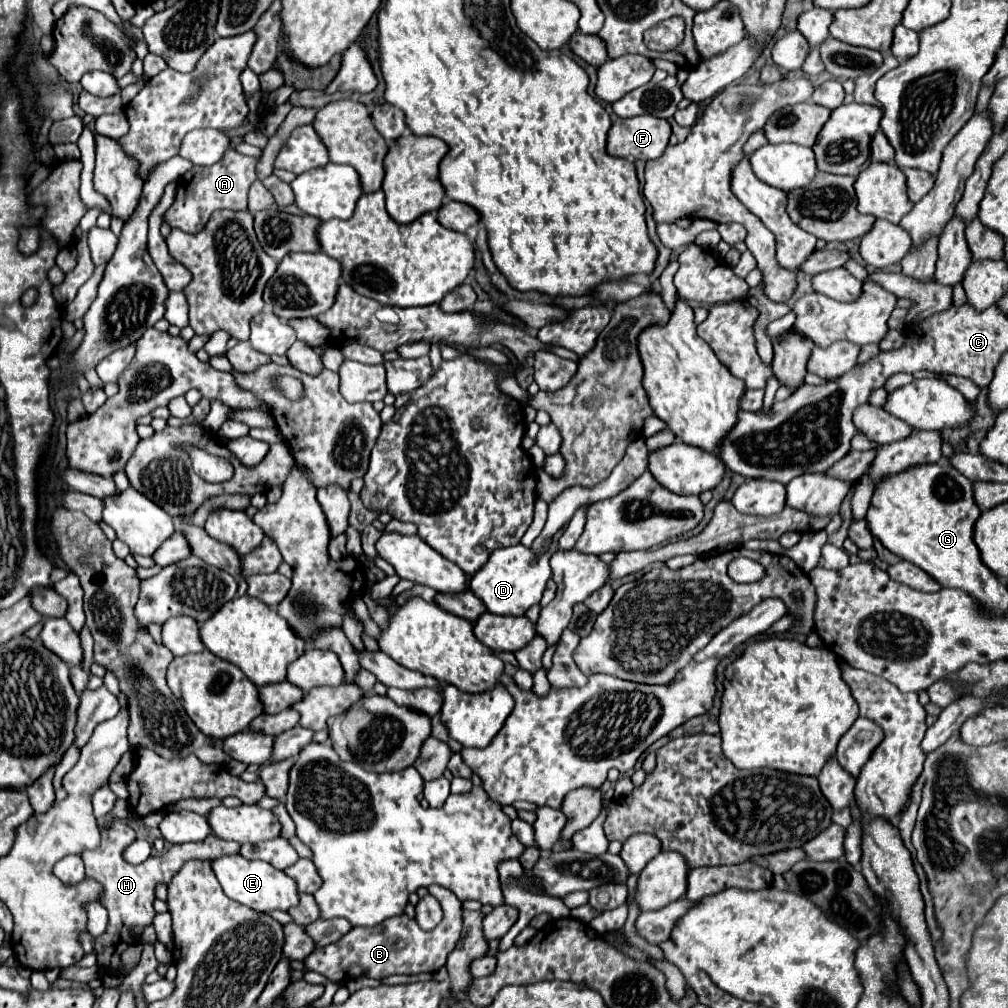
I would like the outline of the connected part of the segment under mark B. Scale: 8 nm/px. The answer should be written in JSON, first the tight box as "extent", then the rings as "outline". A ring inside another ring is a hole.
{"extent":[306,885,464,981],"outline":[[[440,885],[428,887],[428,893],[436,897],[444,909],[444,921],[432,931],[420,931],[416,923],[400,923],[400,917],[392,917],[392,921],[384,921],[384,925],[376,927],[352,927],[350,933],[346,933],[340,941],[318,947],[312,951],[310,957],[306,957],[306,969],[318,971],[326,975],[332,981],[346,981],[352,977],[372,977],[382,979],[394,973],[424,973],[424,971],[438,971],[442,965],[446,965],[448,955],[456,949],[458,941],[464,935],[464,909],[462,901],[448,889]]]}

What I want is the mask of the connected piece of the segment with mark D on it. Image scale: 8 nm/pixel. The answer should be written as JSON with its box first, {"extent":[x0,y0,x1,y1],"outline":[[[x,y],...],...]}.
{"extent":[470,530,564,615],"outline":[[[559,530],[552,538],[550,549],[544,555],[532,553],[532,549],[524,545],[514,545],[508,549],[496,549],[492,551],[492,557],[470,579],[470,589],[476,597],[480,597],[490,613],[496,615],[524,615],[532,605],[538,605],[542,599],[542,591],[546,587],[546,581],[552,577],[550,569],[550,557],[557,551],[558,540],[564,530]]]}

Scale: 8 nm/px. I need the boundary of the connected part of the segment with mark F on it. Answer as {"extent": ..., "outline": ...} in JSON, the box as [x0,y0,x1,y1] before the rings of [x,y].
{"extent":[606,115,670,161],"outline":[[[636,115],[630,119],[612,117],[612,127],[608,131],[606,151],[612,157],[624,157],[630,161],[636,159],[654,159],[660,157],[670,139],[670,125],[666,119],[652,115]]]}

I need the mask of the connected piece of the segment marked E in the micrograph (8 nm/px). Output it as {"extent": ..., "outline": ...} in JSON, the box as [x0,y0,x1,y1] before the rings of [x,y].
{"extent":[212,855,298,913],"outline":[[[224,855],[214,859],[212,863],[214,873],[224,889],[224,893],[254,911],[270,913],[270,911],[288,911],[290,907],[298,905],[298,887],[292,877],[288,877],[284,871],[278,871],[276,867],[264,863],[264,861],[248,861],[240,855]]]}

